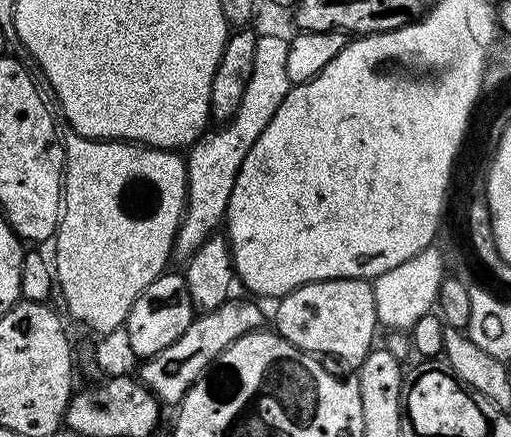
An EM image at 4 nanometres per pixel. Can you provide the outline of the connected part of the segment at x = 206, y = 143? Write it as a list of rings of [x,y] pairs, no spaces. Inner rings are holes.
[[[259,36],[252,79],[249,80],[245,97],[237,112],[219,131],[208,130],[188,149],[185,156],[188,207],[175,238],[174,253],[178,257],[190,257],[222,225],[229,197],[236,184],[237,172],[240,171],[245,156],[251,153],[253,144],[267,130],[270,120],[273,120],[277,109],[283,106],[285,96],[293,88],[286,75],[288,44],[289,42],[278,37]]]

